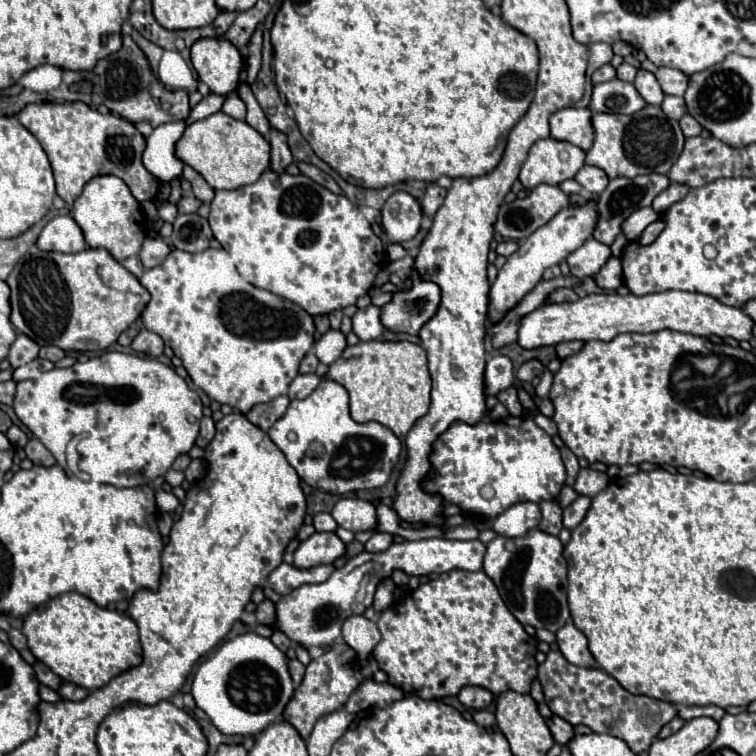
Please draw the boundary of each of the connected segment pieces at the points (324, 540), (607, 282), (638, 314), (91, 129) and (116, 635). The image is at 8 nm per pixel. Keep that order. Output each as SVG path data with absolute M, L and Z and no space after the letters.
M314 533L294 551L294 567L310 569L324 563L334 563L346 553L346 545L336 533Z
M612 257L602 267L602 271L596 275L596 283L602 289L618 289L622 285L622 263L620 263L620 259Z
M662 291L652 295L618 295L618 293L592 293L574 303L546 303L522 317L518 329L518 345L536 349L542 345L558 345L562 341L610 341L620 333L654 333L662 329L692 333L700 337L718 335L736 341L752 339L752 319L742 309L722 305L718 299L702 293L688 291Z
M30 103L18 113L18 121L46 151L56 179L56 193L68 205L72 205L82 193L82 187L96 175L120 177L140 203L156 199L160 183L142 165L144 137L130 121L112 113L102 115L86 103Z
M74 591L58 595L52 601L48 601L46 605L32 611L24 619L22 631L28 637L28 647L38 661L48 665L64 681L80 685L88 691L104 687L112 677L116 677L116 675L120 675L120 673L142 663L142 647L140 647L140 641L138 641L140 635L138 635L136 621L128 615L118 613L118 611L98 607L92 599L88 599L80 593L74 593Z

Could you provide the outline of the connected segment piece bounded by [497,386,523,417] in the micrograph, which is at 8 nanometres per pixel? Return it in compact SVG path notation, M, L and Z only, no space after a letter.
M514 386L502 391L497 398L507 408L510 415L517 417L522 415L523 408L518 401L517 389Z

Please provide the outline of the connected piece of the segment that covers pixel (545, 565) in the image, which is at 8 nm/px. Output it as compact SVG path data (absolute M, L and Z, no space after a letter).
M530 529L524 537L496 537L488 543L484 555L484 571L498 587L510 613L534 629L548 629L556 633L570 617L566 603L566 559L562 557L562 543L558 537L540 529Z

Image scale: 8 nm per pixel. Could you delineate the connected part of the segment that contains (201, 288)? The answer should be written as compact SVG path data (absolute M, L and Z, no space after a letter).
M174 249L164 263L146 269L140 283L150 293L150 303L142 313L144 327L158 333L174 355L182 359L196 387L204 389L210 399L222 405L226 403L242 413L248 413L258 403L268 403L278 395L286 395L288 385L298 375L302 357L313 347L314 318L296 303L242 281L224 249L206 249L202 253Z

